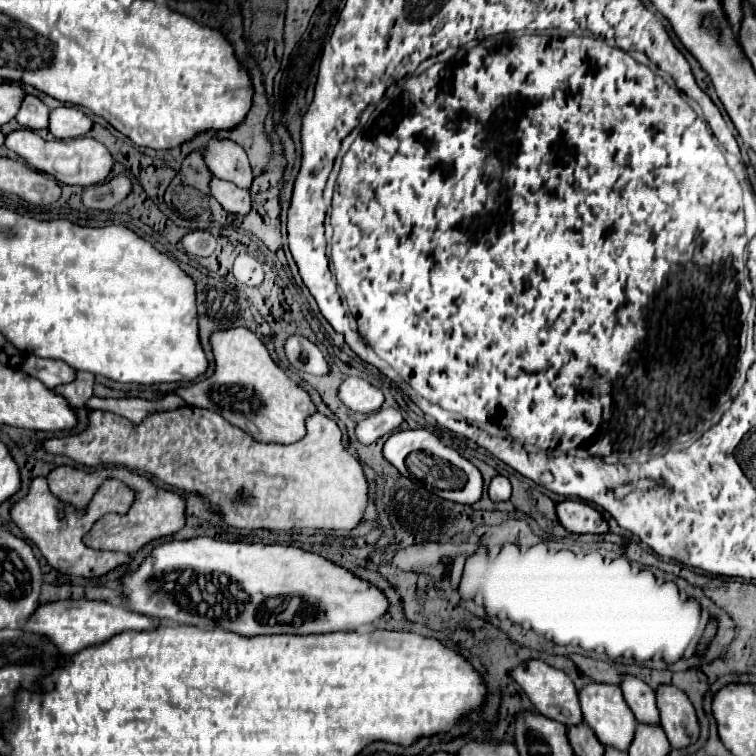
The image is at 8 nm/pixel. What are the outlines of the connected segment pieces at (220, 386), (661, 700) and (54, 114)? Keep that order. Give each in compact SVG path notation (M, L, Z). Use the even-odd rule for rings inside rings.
M248 328L214 330L210 346L216 360L214 374L192 386L176 388L176 394L186 404L224 416L232 426L244 430L258 442L292 444L304 438L304 420L316 412L308 392L274 364L266 346Z
M670 684L656 688L656 704L660 712L660 726L664 728L674 748L684 748L698 740L698 720L688 696Z
M74 106L54 108L48 118L48 130L58 140L84 136L90 128L92 128L92 120L80 108L74 108Z

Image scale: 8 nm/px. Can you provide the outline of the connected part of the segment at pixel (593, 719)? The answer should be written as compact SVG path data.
M590 682L582 690L578 690L578 694L580 694L580 708L584 714L584 720L594 730L598 740L604 746L616 746L618 750L628 750L636 728L636 718L632 710L626 706L620 686L606 684L606 682Z

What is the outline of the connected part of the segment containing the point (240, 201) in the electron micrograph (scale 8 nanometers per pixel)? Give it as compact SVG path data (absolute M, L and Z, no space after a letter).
M212 178L210 180L210 194L234 214L246 214L250 210L250 194L244 188L236 188L232 182Z

